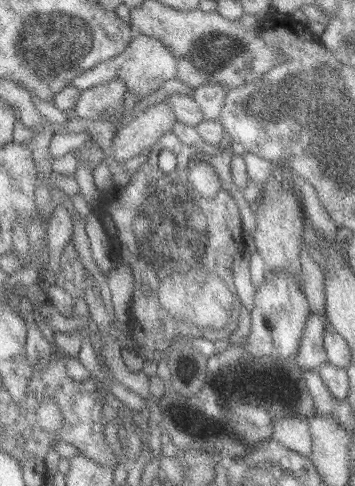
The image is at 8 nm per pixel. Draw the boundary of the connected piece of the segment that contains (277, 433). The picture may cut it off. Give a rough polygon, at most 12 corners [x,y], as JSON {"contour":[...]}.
{"contour":[[278,418],[269,437],[308,458],[306,418]]}

